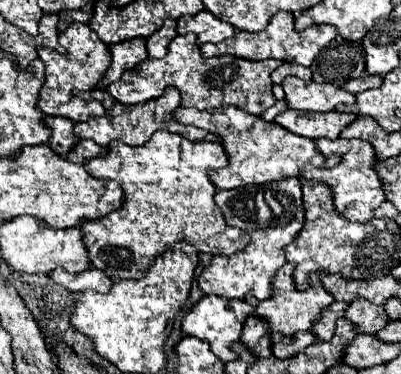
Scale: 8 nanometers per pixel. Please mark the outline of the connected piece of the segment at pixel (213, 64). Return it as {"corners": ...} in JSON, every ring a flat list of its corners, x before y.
{"corners":[[177,35,169,43,169,51,161,59,145,59,127,73,117,83,109,85,109,93,123,105,137,105,155,99,163,93,165,85,173,85,181,91,181,105,195,109,217,109,221,105,235,105,253,115,261,115,265,109,275,105,271,71,275,71,283,61,245,61,241,57,213,57,205,59,199,53,197,35]]}

